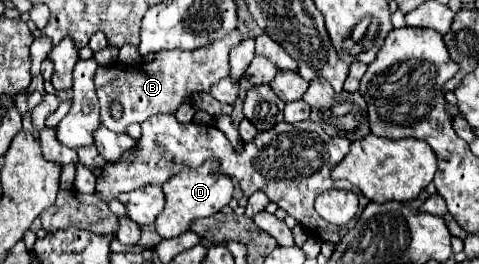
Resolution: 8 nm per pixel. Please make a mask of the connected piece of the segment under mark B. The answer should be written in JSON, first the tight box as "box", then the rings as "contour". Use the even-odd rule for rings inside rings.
{"box":[94,28,242,132],"contour":[[[236,28],[234,32],[228,32],[224,38],[196,50],[162,50],[156,54],[152,62],[140,62],[132,66],[112,64],[112,66],[100,66],[94,84],[96,94],[100,100],[100,114],[102,124],[114,132],[124,132],[128,124],[140,122],[150,118],[152,114],[174,114],[180,104],[188,102],[188,98],[196,92],[208,92],[212,84],[228,76],[228,54],[234,46],[242,42],[242,34]],[[118,102],[122,106],[122,116],[118,120],[112,118],[110,106]]]}

